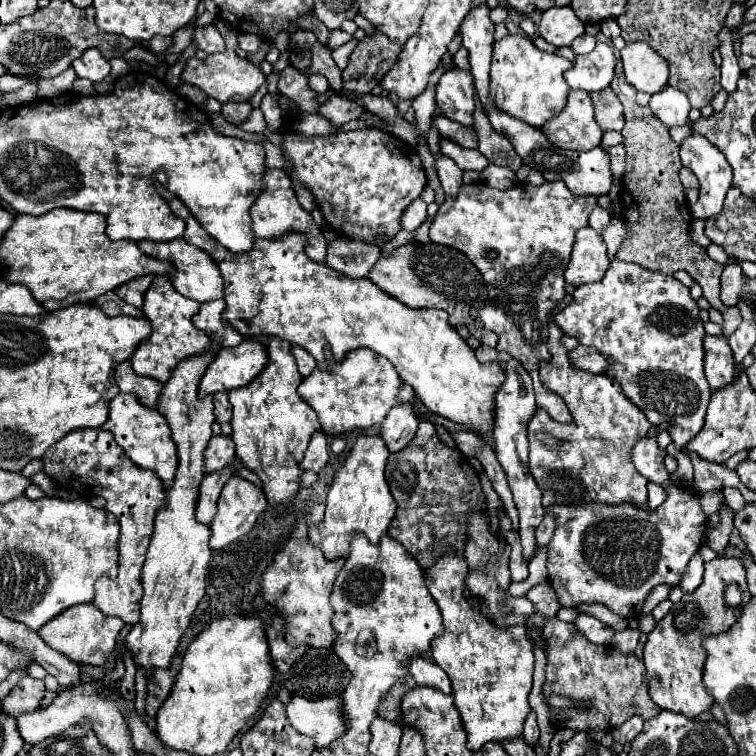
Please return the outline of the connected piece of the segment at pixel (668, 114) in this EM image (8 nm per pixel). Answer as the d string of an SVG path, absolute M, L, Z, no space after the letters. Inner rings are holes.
M671 85L661 89L661 93L655 93L651 97L649 107L667 127L685 125L689 121L689 111L691 111L689 99L685 97L683 91L673 89Z

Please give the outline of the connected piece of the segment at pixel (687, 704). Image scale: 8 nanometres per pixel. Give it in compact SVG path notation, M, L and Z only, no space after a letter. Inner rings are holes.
M715 557L713 561L705 563L703 583L693 593L683 595L683 599L675 603L661 621L657 621L655 629L647 637L643 659L647 667L645 681L649 685L649 695L661 709L681 713L689 719L711 709L715 699L703 685L703 665L707 659L703 639L729 631L731 625L741 617L741 609L749 603L749 599L751 593L747 589L743 563L735 557ZM731 585L737 587L739 597L731 595Z

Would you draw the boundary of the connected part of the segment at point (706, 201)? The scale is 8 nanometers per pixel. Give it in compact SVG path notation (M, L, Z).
M691 133L681 143L681 163L683 163L683 167L691 169L695 173L695 177L699 179L699 183L701 183L699 201L691 207L691 215L695 219L709 219L709 217L717 215L721 211L721 207L723 207L725 195L727 195L729 187L731 187L731 177L733 177L731 165L727 163L725 155L715 145L711 145L705 137L701 137L699 133Z

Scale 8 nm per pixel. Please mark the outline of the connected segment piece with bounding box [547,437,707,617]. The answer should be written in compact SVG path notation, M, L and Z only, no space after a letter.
M645 437L633 447L633 463L641 475L645 475L649 481L663 485L667 489L667 499L659 509L645 511L635 505L555 505L547 511L557 517L557 529L553 533L553 539L547 547L547 569L549 569L549 581L557 593L557 599L563 607L577 607L581 603L603 603L613 613L621 617L635 617L641 613L641 607L645 603L645 597L649 591L661 583L665 585L679 585L681 575L691 561L691 557L699 551L703 545L705 535L705 521L707 515L701 511L699 497L689 493L687 489L681 489L677 485L669 485L669 473L663 465L665 451L657 447L655 437Z

